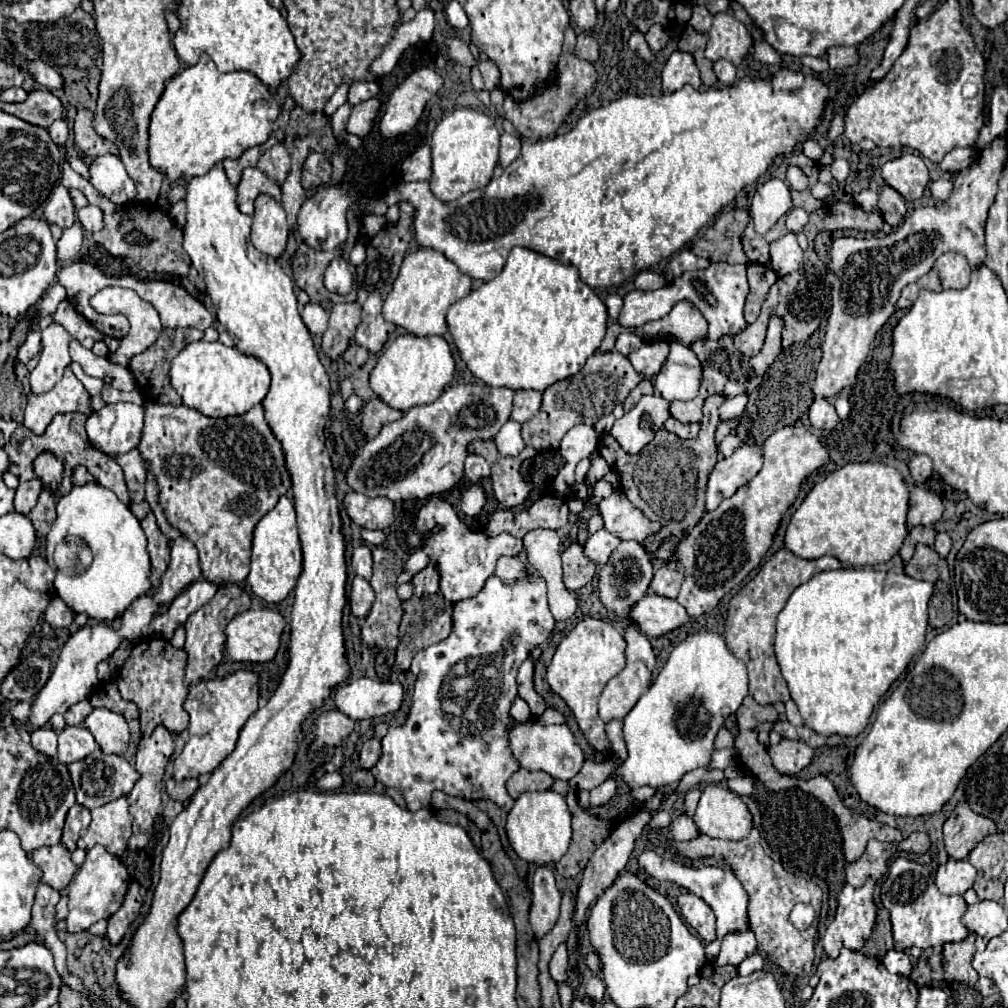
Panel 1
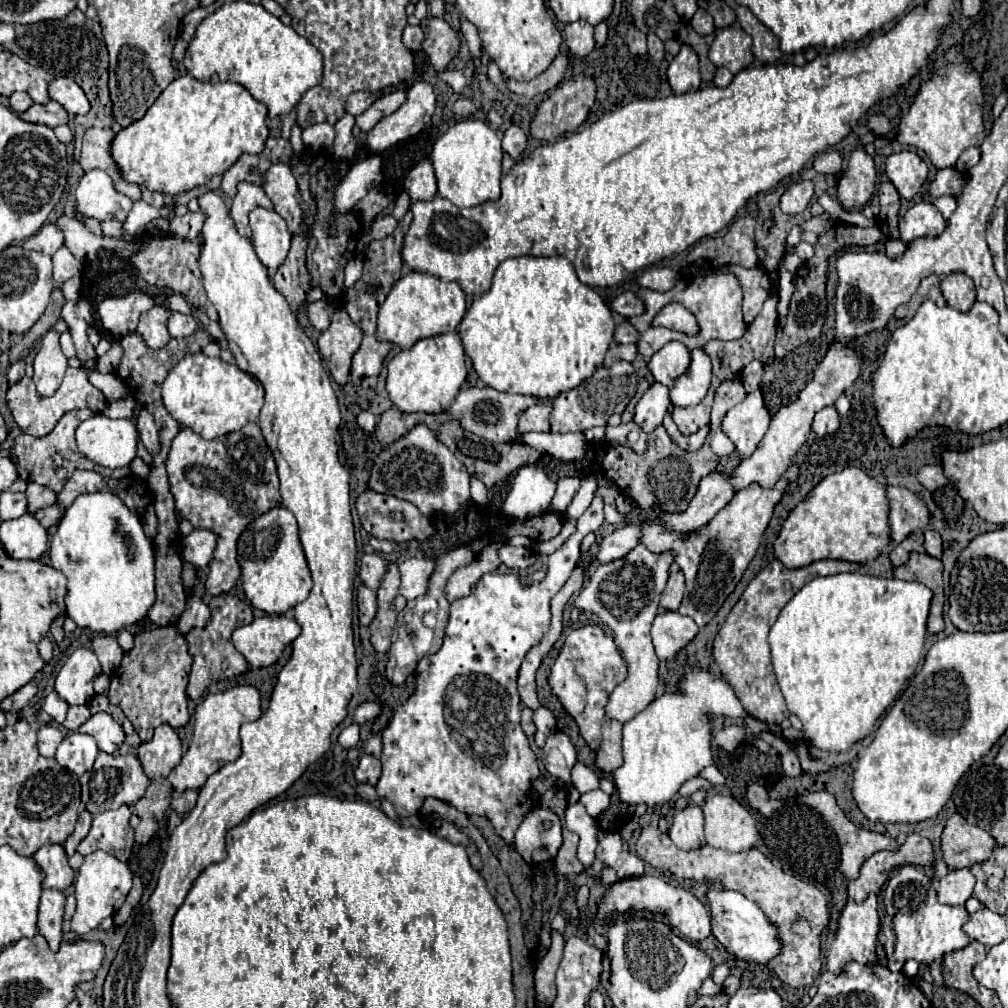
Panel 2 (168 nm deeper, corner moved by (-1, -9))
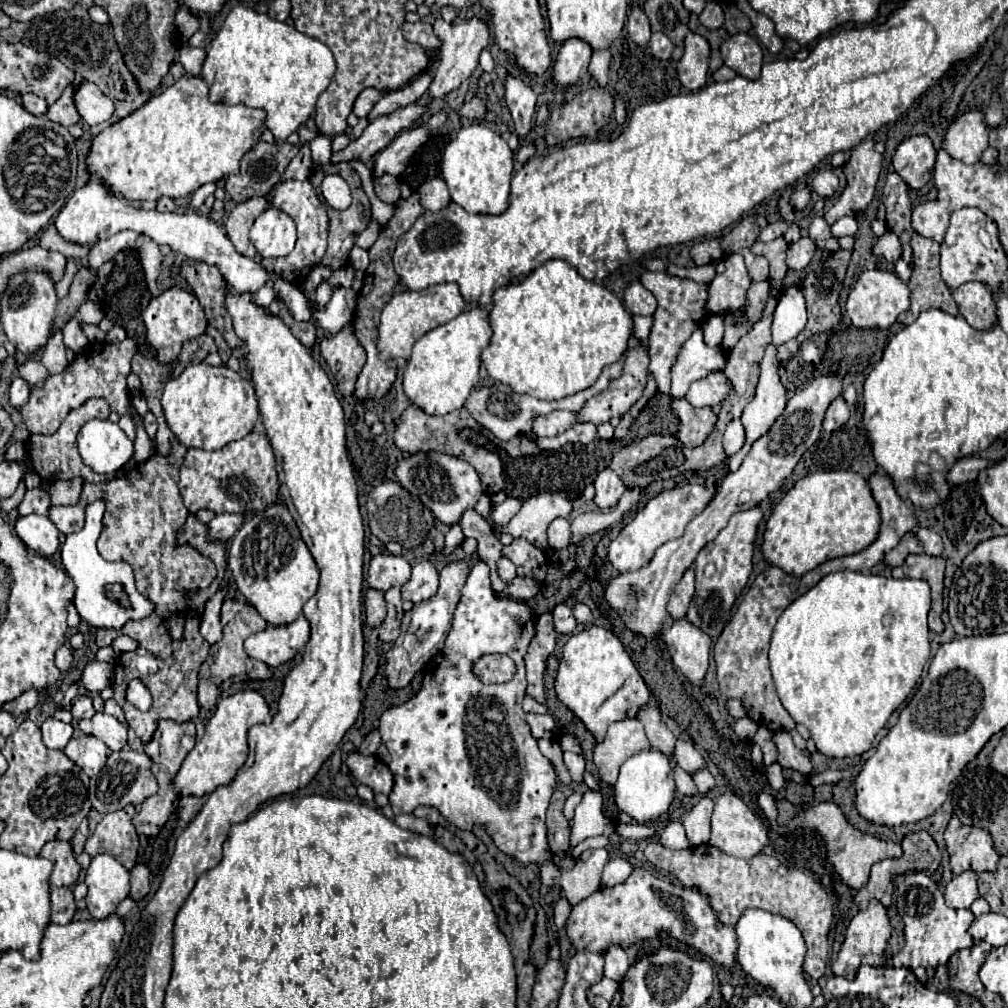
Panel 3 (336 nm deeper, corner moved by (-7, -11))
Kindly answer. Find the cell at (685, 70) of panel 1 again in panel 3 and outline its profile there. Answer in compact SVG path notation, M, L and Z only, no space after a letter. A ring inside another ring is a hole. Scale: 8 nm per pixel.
M688 33L684 41L684 55L678 61L678 79L680 83L690 89L698 91L708 81L708 55L710 47L704 37L696 33Z

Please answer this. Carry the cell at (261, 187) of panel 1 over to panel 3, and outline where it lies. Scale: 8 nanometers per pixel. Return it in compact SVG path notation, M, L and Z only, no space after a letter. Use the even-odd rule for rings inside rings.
M250 197L250 199L238 203L232 209L232 213L228 215L228 221L226 221L228 237L234 243L234 247L246 257L256 255L256 247L252 245L252 241L248 237L248 231L250 231L254 219L260 213L264 213L268 207L270 207L270 203L268 203L266 197Z

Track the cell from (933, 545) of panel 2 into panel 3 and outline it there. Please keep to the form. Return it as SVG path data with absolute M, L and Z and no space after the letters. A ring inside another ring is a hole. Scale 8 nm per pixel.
M920 529L916 535L918 535L918 539L920 539L926 555L940 555L942 553L944 543L942 543L942 539L940 539L940 535L936 531L932 531L932 529Z

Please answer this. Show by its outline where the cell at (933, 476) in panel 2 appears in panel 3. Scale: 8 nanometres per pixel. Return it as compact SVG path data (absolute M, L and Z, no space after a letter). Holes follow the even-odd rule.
M964 457L960 461L956 461L956 465L948 471L946 481L950 485L962 485L968 481L974 481L978 477L978 471L992 465L992 461L980 459L980 457Z

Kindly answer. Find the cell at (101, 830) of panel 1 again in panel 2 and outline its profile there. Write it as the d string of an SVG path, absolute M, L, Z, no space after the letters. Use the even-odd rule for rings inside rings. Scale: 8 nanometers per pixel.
M128 805L96 815L90 833L78 845L78 853L88 855L102 849L114 857L120 857L120 861L128 861L134 845L134 831L128 823L130 815L132 813Z

